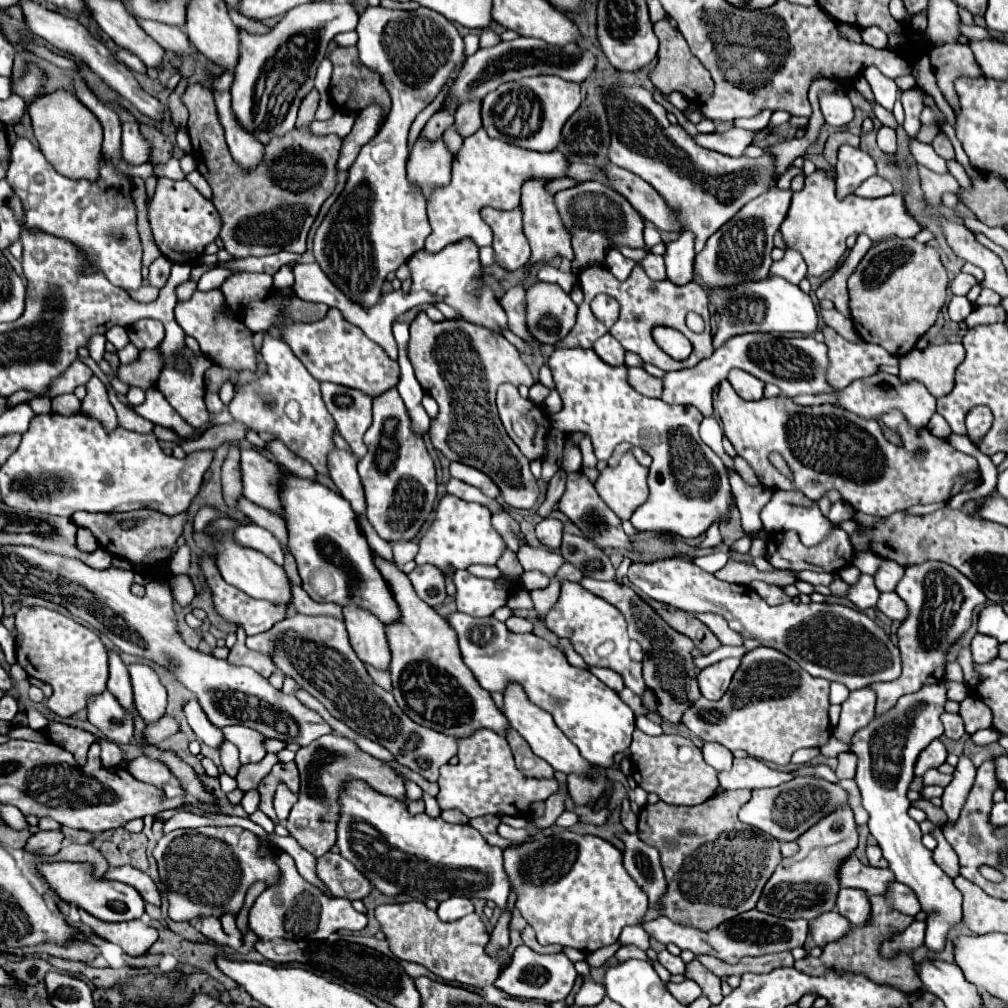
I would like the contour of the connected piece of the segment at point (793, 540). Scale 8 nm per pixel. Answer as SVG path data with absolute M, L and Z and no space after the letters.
M842 529L830 531L830 535L818 543L816 547L804 547L798 539L796 531L782 531L782 533L772 533L766 539L768 547L766 547L766 561L776 567L776 569L790 569L790 571L802 571L802 569L812 569L812 571L826 571L826 573L836 573L842 567L846 567L852 557L854 557L854 547L848 541L848 533L844 533Z

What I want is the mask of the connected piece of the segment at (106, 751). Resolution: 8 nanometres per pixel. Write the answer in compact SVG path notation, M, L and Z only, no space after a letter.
M100 741L100 747L102 747L102 763L104 763L104 767L114 767L114 765L120 763L120 759L124 759L124 753L114 743Z

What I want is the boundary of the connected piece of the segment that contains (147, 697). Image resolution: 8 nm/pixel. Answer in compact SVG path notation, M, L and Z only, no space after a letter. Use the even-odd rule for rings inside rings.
M146 663L128 665L128 673L136 711L146 723L158 721L166 711L166 687L160 683L156 671Z

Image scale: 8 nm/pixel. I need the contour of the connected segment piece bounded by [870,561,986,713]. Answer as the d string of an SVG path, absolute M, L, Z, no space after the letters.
M926 561L920 565L906 567L904 577L896 585L896 593L908 605L908 619L898 629L898 645L902 653L902 675L890 683L872 683L876 691L876 713L884 713L896 705L906 693L916 693L920 687L938 683L944 677L944 655L946 649L970 627L972 609L986 603L986 595L960 571L940 561Z

